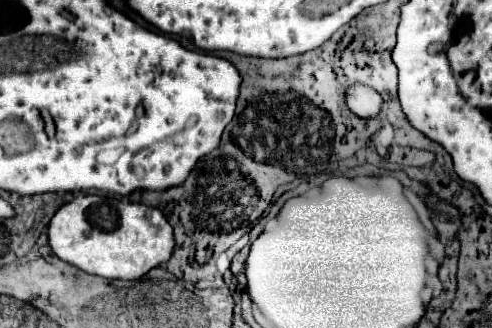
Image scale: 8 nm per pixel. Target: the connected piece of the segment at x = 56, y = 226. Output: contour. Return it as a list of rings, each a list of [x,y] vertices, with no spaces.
[[[77,195],[51,217],[49,245],[61,261],[85,273],[133,281],[169,261],[175,239],[173,227],[157,207],[131,203],[115,195]]]

